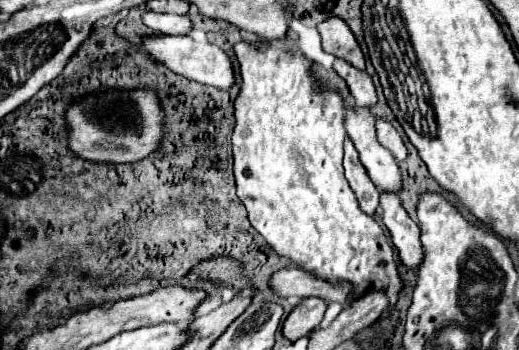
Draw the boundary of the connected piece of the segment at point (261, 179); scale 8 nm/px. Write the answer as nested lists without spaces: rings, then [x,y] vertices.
[[[289,28],[287,34],[279,40],[273,40],[269,44],[249,44],[249,42],[235,42],[233,44],[233,52],[237,56],[237,62],[239,62],[239,74],[241,74],[241,90],[235,98],[235,128],[233,128],[233,136],[231,136],[231,142],[233,142],[233,172],[235,172],[235,182],[237,182],[237,196],[241,198],[241,202],[245,204],[247,212],[249,212],[249,220],[253,224],[253,228],[267,240],[267,244],[279,254],[279,256],[285,256],[289,260],[293,260],[295,264],[299,266],[305,266],[303,270],[315,270],[315,274],[319,274],[319,278],[327,278],[329,282],[339,282],[343,278],[347,278],[349,282],[355,282],[355,294],[359,294],[359,298],[363,294],[367,294],[369,290],[373,288],[385,288],[387,290],[387,296],[391,296],[391,306],[385,310],[385,314],[381,316],[387,316],[389,310],[395,306],[397,302],[397,296],[399,296],[399,290],[403,288],[403,282],[397,274],[397,264],[393,262],[393,248],[391,244],[387,242],[385,238],[385,232],[381,230],[381,226],[367,214],[363,214],[359,210],[359,204],[357,204],[357,198],[355,194],[349,190],[349,182],[345,180],[343,176],[343,140],[345,140],[345,128],[343,128],[343,118],[345,118],[345,104],[343,104],[343,96],[335,90],[335,88],[327,88],[327,82],[317,78],[313,74],[313,60],[309,60],[301,48],[297,46],[297,40],[299,36]]]

